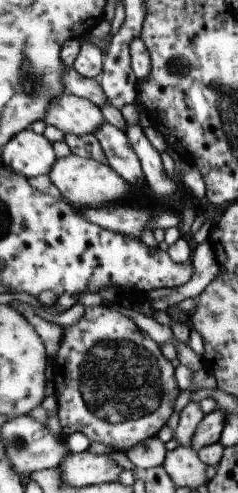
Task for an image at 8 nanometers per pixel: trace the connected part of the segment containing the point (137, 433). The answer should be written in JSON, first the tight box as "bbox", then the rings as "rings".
{"bbox":[52,304,181,453],"rings":[[[113,304],[87,307],[81,321],[65,327],[65,336],[59,345],[61,350],[53,361],[52,382],[59,400],[57,417],[65,436],[81,432],[89,442],[100,442],[113,451],[127,453],[144,440],[157,436],[159,430],[167,426],[181,392],[175,378],[175,366],[133,318],[121,314]]]}

